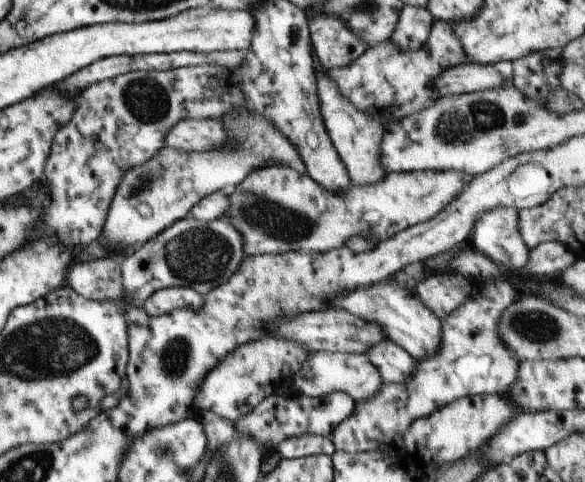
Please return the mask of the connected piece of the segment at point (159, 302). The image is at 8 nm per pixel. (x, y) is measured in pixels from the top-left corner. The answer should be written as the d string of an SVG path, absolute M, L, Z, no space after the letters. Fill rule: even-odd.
M168 286L153 292L142 303L142 308L150 316L160 316L171 312L172 309L189 308L191 310L200 310L204 297L194 289Z

